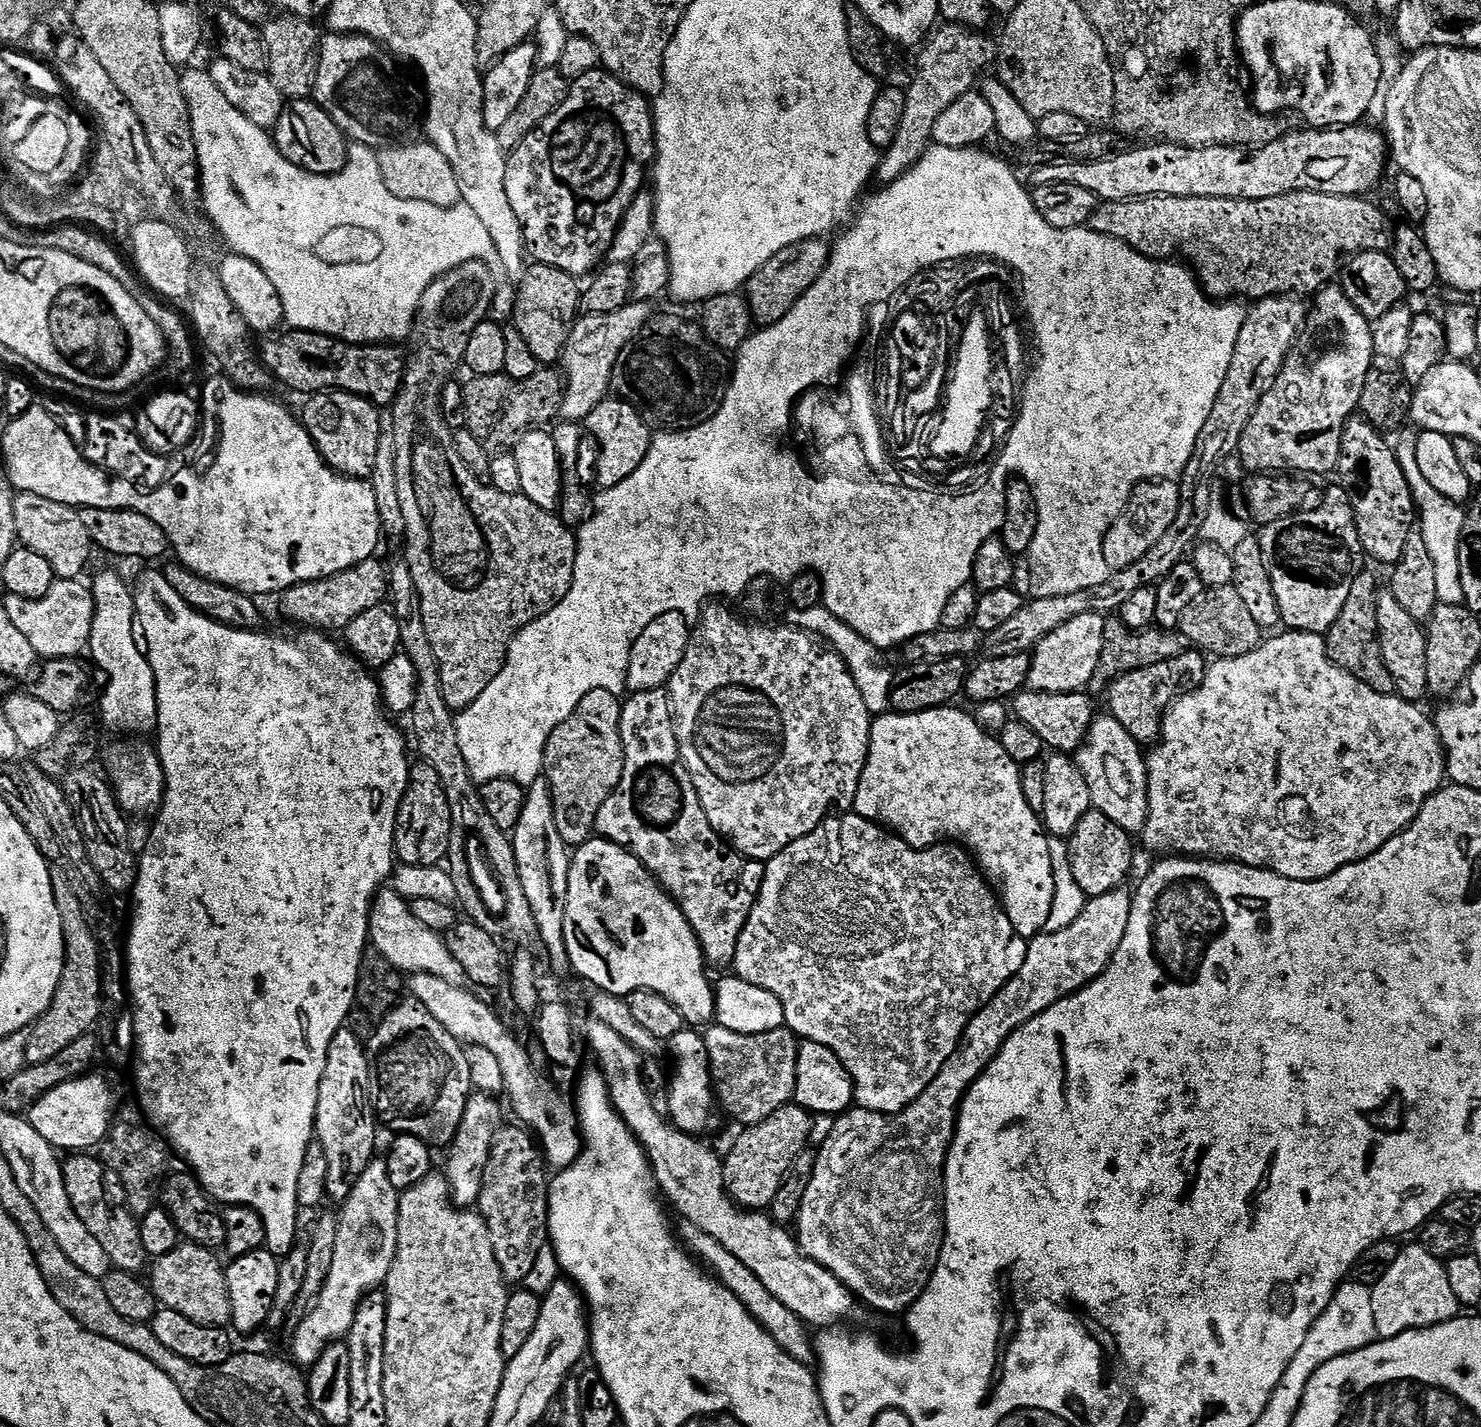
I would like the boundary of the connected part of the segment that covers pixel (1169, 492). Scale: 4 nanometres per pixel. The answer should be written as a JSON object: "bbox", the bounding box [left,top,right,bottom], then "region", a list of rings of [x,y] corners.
{"bbox":[1104,481,1184,568],"region":[[[1147,481],[1135,490],[1133,501],[1108,532],[1104,543],[1104,553],[1108,560],[1118,568],[1132,567],[1154,549],[1158,542],[1170,534],[1175,527],[1184,492],[1177,481]]]}

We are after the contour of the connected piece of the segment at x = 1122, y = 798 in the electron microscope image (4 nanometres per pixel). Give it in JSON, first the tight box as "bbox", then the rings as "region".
{"bbox":[1076,714,1151,834],"region":[[[1111,714],[1093,721],[1088,738],[1077,749],[1076,763],[1089,777],[1093,807],[1106,813],[1115,824],[1121,824],[1130,834],[1143,833],[1151,814],[1143,747]]]}

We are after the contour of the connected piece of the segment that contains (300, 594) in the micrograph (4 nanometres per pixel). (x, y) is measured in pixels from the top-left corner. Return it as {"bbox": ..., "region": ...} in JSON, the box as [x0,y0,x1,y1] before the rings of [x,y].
{"bbox":[283,557,414,630],"region":[[[372,557],[350,570],[339,572],[325,579],[296,584],[283,593],[283,615],[306,624],[338,626],[342,630],[367,610],[389,599],[391,578],[393,584],[398,587],[397,597],[399,599],[404,600],[406,599],[404,597],[408,595],[411,597],[414,591],[409,567],[398,564],[393,568],[391,576],[389,568],[379,560]]]}

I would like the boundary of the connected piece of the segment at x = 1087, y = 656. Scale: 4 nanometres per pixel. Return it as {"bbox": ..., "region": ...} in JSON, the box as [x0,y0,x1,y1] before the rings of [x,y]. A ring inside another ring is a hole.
{"bbox":[1028,612,1106,692],"region":[[[1099,612],[1078,614],[1066,626],[1060,626],[1042,643],[1036,645],[1032,656],[1032,673],[1028,684],[1038,692],[1079,692],[1096,676],[1106,652],[1105,617]]]}

